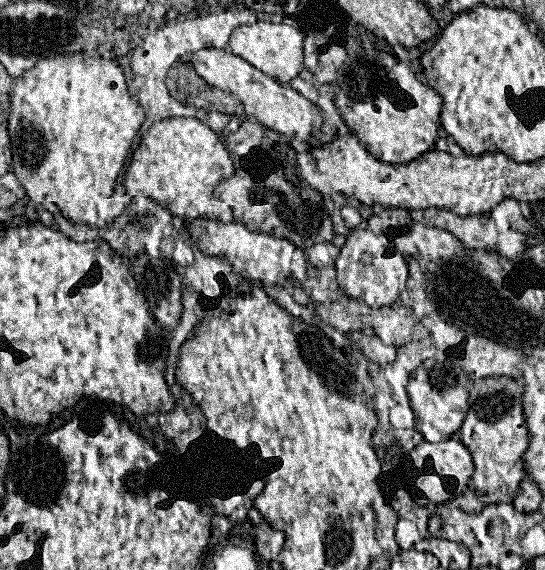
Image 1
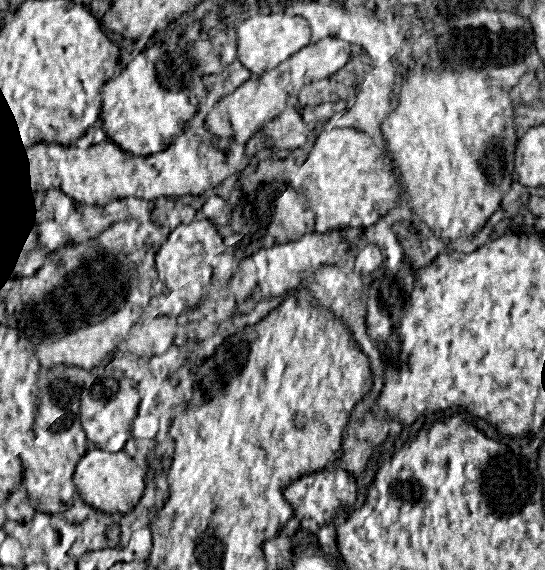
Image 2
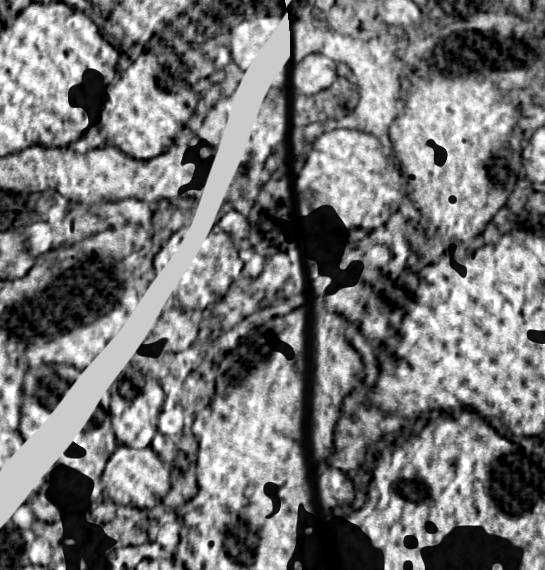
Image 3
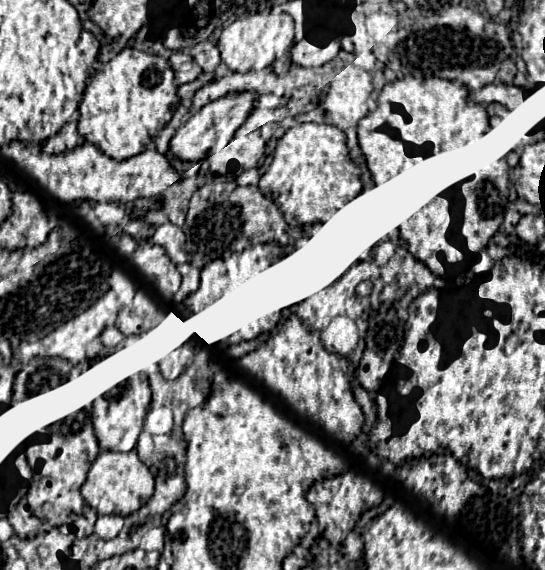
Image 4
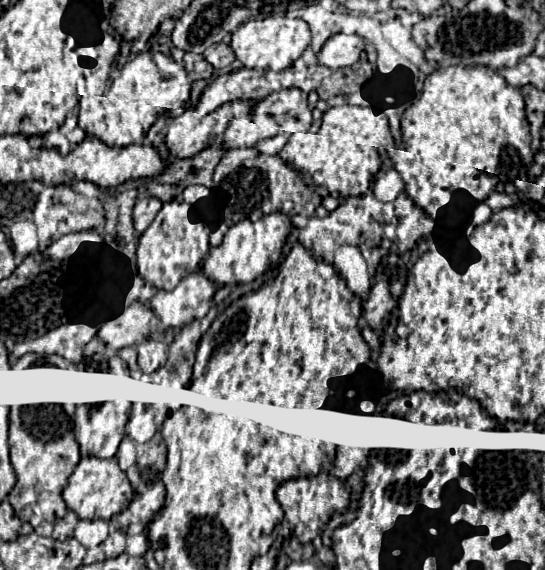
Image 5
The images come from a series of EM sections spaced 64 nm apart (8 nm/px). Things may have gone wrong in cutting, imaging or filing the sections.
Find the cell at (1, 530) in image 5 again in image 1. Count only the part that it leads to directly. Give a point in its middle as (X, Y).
(527, 499)

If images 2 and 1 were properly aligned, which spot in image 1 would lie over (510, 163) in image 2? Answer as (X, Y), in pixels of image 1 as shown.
(15, 153)

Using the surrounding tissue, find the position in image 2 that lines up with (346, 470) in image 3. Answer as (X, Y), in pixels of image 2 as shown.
(350, 472)

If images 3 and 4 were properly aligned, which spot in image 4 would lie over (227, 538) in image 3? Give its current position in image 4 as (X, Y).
(212, 541)

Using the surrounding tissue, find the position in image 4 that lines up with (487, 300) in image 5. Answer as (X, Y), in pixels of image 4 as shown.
(483, 356)

